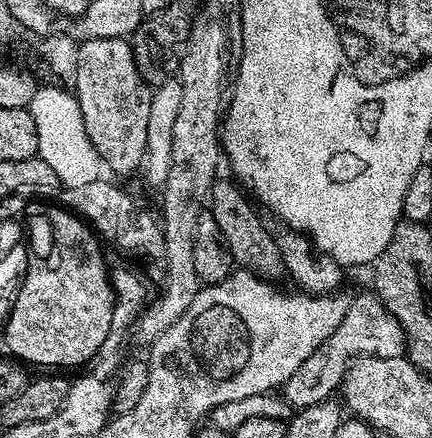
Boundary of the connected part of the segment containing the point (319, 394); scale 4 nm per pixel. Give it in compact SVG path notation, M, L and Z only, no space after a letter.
M374 291L359 292L355 297L350 297L345 318L341 318L341 326L337 326L331 337L321 346L317 346L317 350L313 350L313 354L309 354L309 358L305 358L301 366L297 366L297 370L293 370L293 374L281 389L281 395L295 410L321 404L336 395L337 389L342 385L343 375L347 373L347 366L355 357L397 358L403 356L404 352L405 337L397 318L389 314L389 310Z

